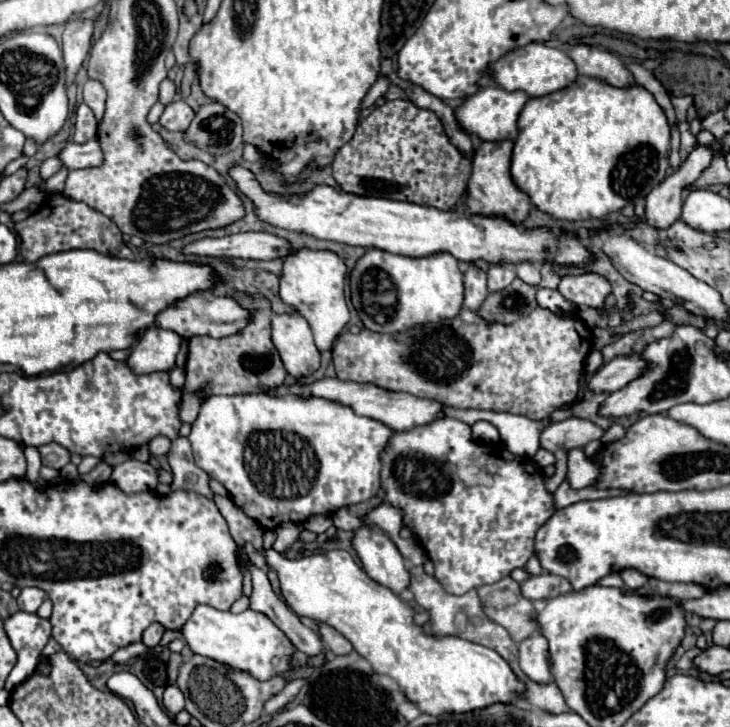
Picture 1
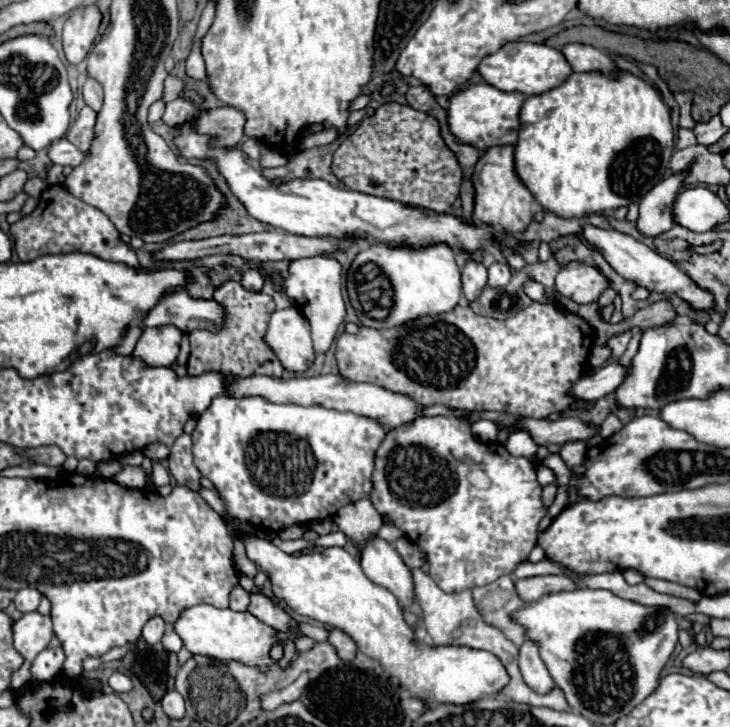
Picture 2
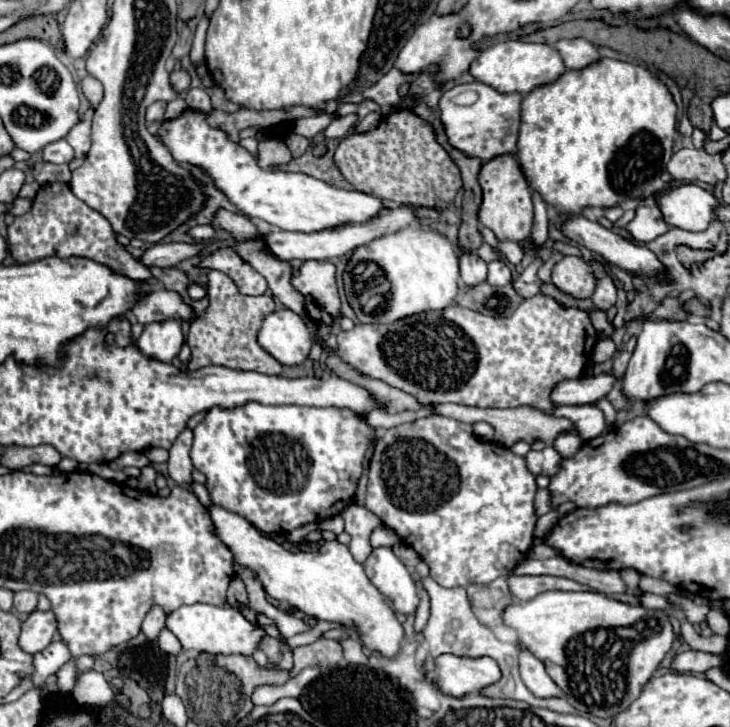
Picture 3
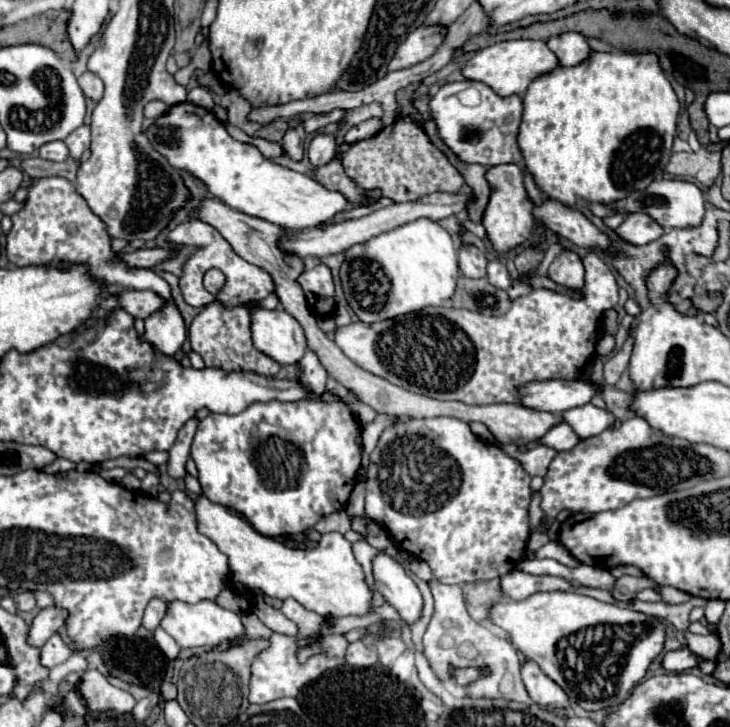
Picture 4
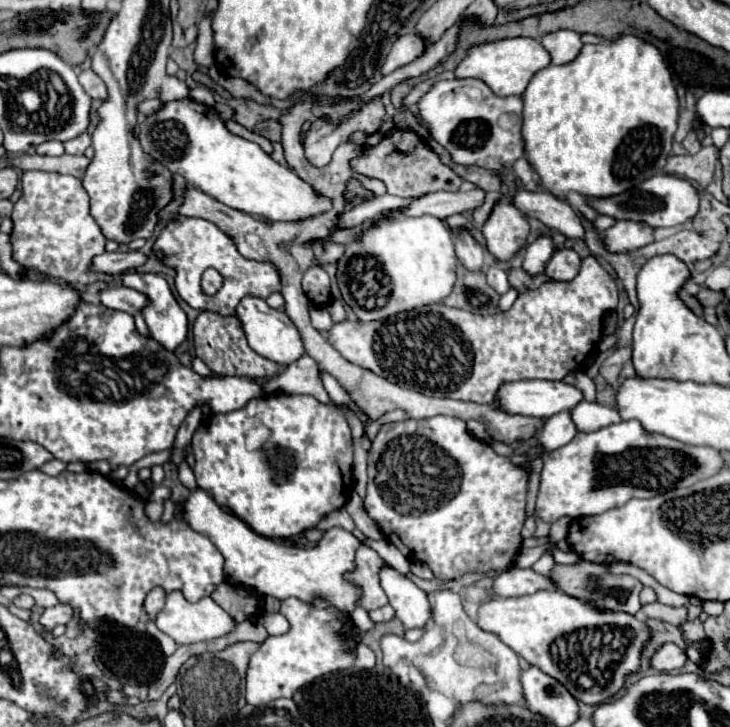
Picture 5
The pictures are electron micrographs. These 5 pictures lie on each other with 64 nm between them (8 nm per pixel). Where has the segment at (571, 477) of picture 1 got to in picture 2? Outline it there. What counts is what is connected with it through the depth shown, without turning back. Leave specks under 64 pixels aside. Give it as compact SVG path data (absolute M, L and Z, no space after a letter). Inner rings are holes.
M568 442L562 446L560 450L562 460L578 474L582 474L582 460L584 460L584 450L582 450L582 442Z

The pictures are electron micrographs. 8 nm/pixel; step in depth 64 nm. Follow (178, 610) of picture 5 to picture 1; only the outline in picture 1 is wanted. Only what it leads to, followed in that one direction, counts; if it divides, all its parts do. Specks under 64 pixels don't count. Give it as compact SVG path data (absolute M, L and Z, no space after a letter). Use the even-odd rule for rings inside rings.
M196 606L192 616L186 620L184 628L180 628L180 632L194 654L250 672L258 680L268 680L270 676L276 674L274 668L276 658L278 658L278 674L290 668L294 644L264 614L254 610L232 614L232 612L216 610L212 606Z

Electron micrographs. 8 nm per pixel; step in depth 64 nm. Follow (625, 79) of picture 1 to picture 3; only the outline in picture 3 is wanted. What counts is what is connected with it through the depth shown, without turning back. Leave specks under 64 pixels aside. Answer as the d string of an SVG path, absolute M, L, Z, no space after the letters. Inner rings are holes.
M566 38L566 40L558 40L554 44L554 48L558 50L558 54L562 56L566 68L570 70L580 70L586 68L588 64L592 64L594 60L600 58L596 46L592 46L588 40L584 38Z

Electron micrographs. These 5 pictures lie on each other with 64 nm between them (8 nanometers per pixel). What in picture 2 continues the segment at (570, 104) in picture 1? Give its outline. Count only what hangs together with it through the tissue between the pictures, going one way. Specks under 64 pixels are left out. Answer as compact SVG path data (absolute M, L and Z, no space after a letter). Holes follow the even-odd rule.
M622 70L618 76L604 72L572 72L560 86L524 100L514 160L520 180L544 210L562 218L582 218L588 212L616 210L642 198L664 178L672 152L674 128L670 108L650 82L628 70Z

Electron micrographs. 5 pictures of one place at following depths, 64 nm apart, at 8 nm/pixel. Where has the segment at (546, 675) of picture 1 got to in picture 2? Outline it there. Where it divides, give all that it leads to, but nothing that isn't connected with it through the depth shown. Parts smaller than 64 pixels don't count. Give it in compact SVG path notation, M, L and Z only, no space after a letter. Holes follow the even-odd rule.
M526 640L522 646L520 646L520 672L522 672L522 678L524 682L534 690L534 692L540 692L540 694L548 694L556 684L554 680L550 678L548 674L548 668L546 664L542 662L540 654L538 654L538 646L530 640Z

